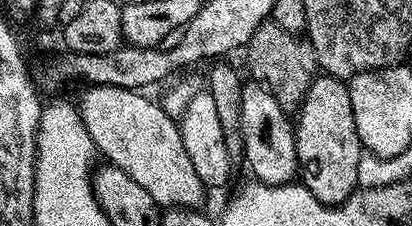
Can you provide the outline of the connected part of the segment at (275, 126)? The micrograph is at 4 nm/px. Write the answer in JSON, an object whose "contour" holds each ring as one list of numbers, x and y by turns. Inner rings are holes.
{"contour":[[244,84,241,91,240,131,243,133,245,164,251,168,251,177,264,185,289,185,299,171,295,126,281,103,269,95,264,85]]}

